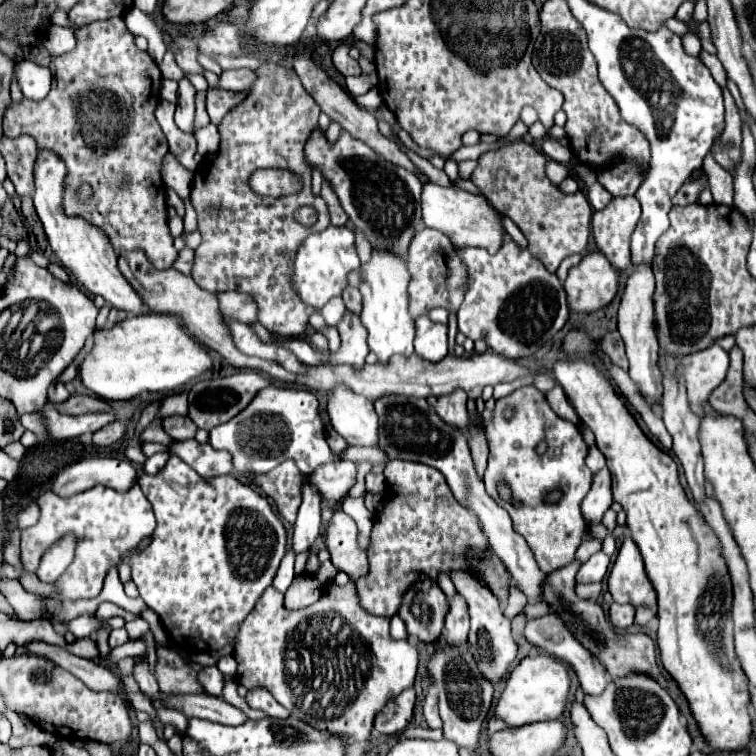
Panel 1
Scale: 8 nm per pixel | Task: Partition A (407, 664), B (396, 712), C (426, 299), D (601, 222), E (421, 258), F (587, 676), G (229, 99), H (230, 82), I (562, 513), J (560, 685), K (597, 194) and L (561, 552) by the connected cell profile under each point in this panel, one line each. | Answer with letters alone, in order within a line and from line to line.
A
B
C E
D
F
G
H
I L
J
K

